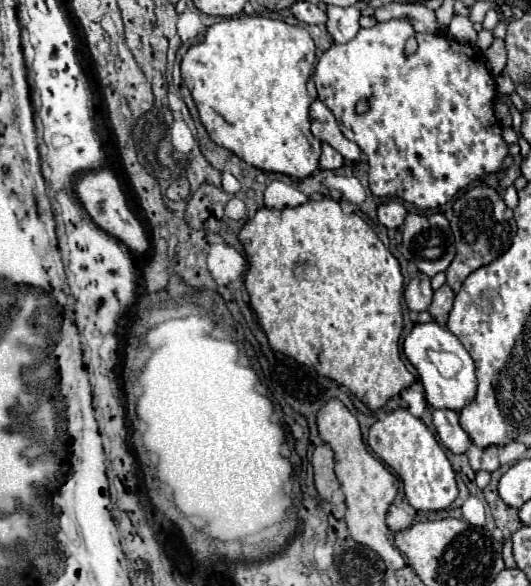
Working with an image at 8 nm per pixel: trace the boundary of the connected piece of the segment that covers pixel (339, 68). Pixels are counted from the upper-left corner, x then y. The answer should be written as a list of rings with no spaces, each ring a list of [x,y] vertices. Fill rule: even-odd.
[[[388,20],[388,22],[382,22],[382,24],[376,24],[374,28],[362,28],[356,38],[352,38],[350,42],[346,44],[332,44],[318,60],[318,66],[314,70],[314,76],[312,76],[314,84],[316,84],[316,90],[318,90],[318,100],[322,100],[330,110],[332,114],[336,116],[338,124],[340,126],[348,126],[352,128],[354,132],[354,142],[362,148],[362,152],[368,156],[368,164],[370,164],[370,172],[368,172],[368,178],[370,178],[370,190],[374,196],[380,196],[380,198],[402,198],[410,204],[414,204],[416,208],[420,210],[436,210],[440,206],[444,206],[446,202],[450,202],[458,190],[466,188],[470,182],[490,174],[490,172],[498,172],[500,166],[502,166],[502,160],[506,158],[508,154],[508,144],[504,142],[502,138],[502,128],[500,124],[496,122],[494,118],[494,98],[496,98],[496,84],[494,84],[494,78],[492,74],[488,72],[486,64],[484,64],[484,56],[480,50],[468,46],[468,44],[460,44],[456,42],[454,38],[438,38],[434,34],[418,34],[414,32],[412,24],[408,24],[408,20]],[[414,36],[418,40],[418,50],[410,56],[404,54],[404,44],[406,40]],[[358,100],[368,100],[368,106],[370,110],[364,112],[364,114],[356,114],[356,102]]]

